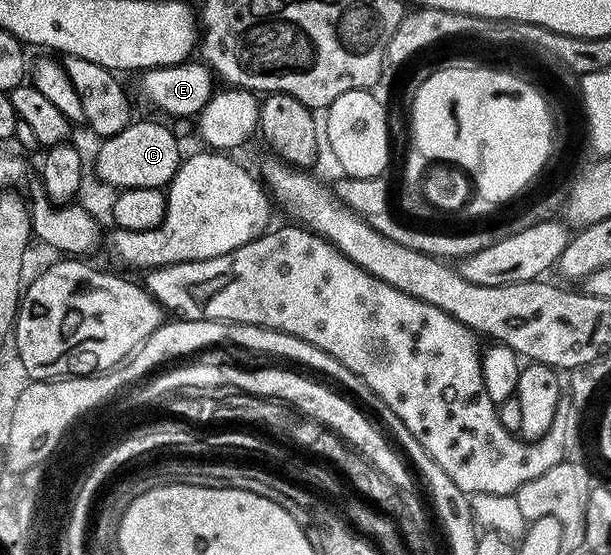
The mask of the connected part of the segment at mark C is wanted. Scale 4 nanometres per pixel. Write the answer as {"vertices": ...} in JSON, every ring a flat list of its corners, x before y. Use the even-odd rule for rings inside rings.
{"vertices":[[143,119,140,123,131,121,119,132,108,135,103,139,100,152,94,157,93,171,96,176,116,189,129,187,157,187,166,188,171,178,179,171,181,154,179,155,179,143,175,135,163,123,154,123,151,119]]}

